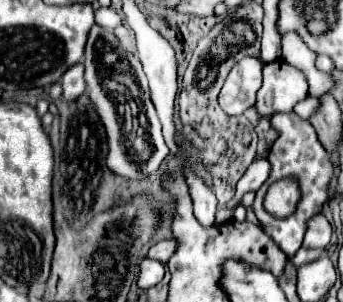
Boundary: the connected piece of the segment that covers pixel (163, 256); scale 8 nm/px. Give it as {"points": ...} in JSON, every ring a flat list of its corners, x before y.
{"points":[[170,237,170,239,166,239,166,241,160,241,160,243,152,245,150,251,148,251,148,257,166,263,166,261,176,253,176,249,178,249,178,241,176,241,174,237]]}

